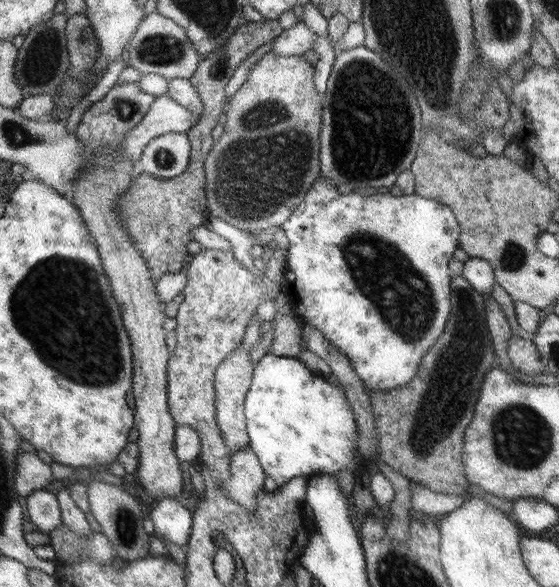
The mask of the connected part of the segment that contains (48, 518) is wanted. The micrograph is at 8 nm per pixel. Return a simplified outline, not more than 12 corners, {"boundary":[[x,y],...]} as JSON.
{"boundary":[[37,490],[26,499],[29,520],[49,534],[62,524],[55,494]]}

